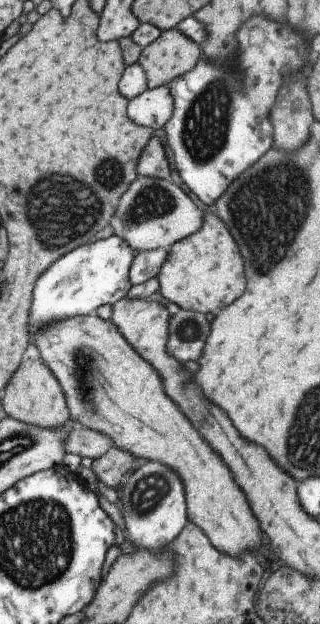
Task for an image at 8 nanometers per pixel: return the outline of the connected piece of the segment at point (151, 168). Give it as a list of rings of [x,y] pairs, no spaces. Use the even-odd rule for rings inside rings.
[[[151,137],[138,159],[137,173],[140,177],[170,178],[172,172],[163,143],[164,140],[160,137]]]

